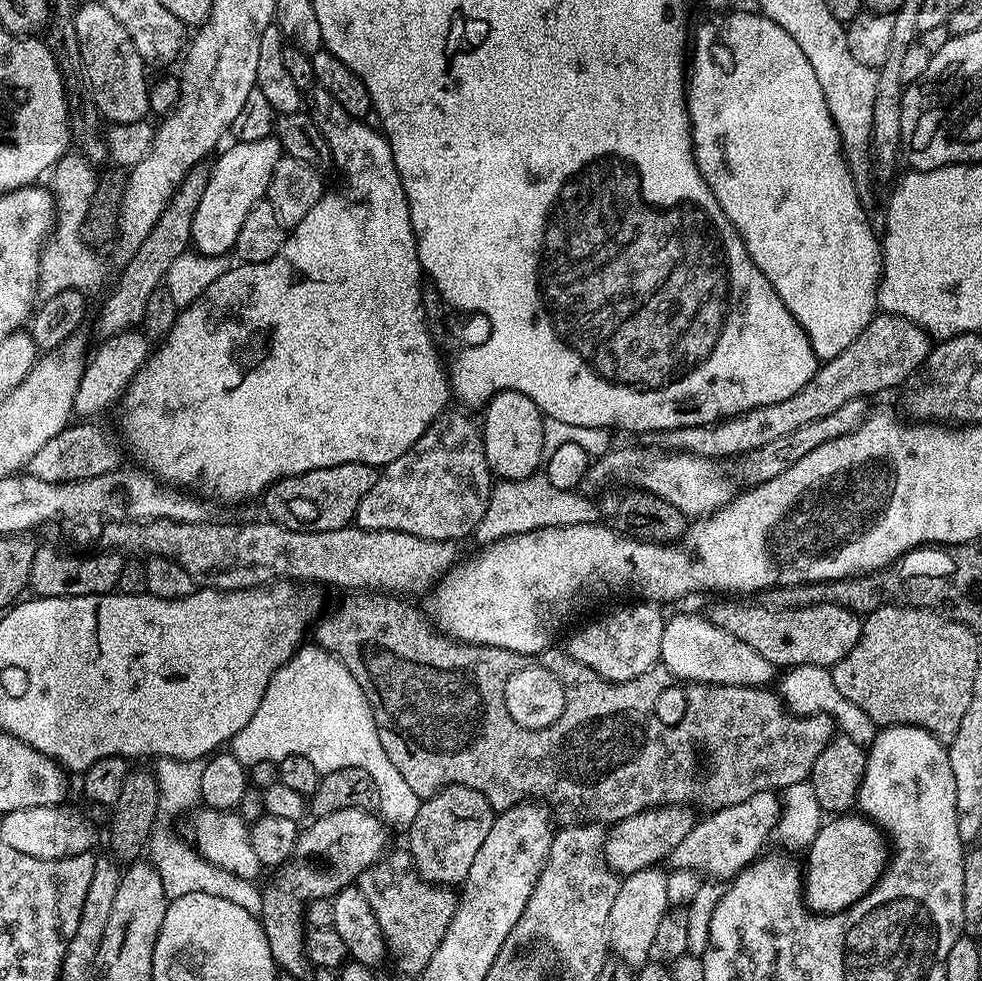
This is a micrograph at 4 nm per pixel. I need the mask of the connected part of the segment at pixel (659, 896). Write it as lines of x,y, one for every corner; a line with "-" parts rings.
656,866
643,868
620,881
618,898
614,898
614,910
610,910
608,942
611,951
625,964
646,964
653,955
654,933
658,931
658,922
662,922
662,914
666,914
670,907
666,898
668,877
660,870

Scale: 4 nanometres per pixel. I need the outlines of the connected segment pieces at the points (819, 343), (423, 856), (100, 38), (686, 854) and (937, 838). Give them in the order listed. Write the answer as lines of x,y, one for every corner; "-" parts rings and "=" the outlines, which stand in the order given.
729,12
716,14
713,20
696,24
698,28
698,46
696,48
696,76
692,76
692,120
696,120
696,152
700,168
704,168
702,178
710,186
718,206
726,214
726,218
740,235
750,258
766,274
770,286
778,294
786,306
786,310
796,319
798,326
806,334
806,338
817,361
823,362
838,358
862,330
872,321
878,312
878,289
882,275
882,244
872,233
868,225
868,216
860,205
860,196
856,193
856,184
852,181
853,169
844,159
844,147
840,145
840,135
834,126
834,118
830,114
830,106
826,106
826,94
822,94
822,86
818,86
818,77
814,74
814,66
806,62
806,54
798,47
798,42
782,30
768,16
756,12
=
451,784
449,788
443,788
438,794
427,797
421,804
424,805
417,810
416,817
408,828
407,852
411,854
412,861
416,863
416,868
425,881
437,886
463,885
470,866
478,855
479,848
482,847
482,842
486,842
486,837
490,835
490,826
494,826
498,815
496,809
490,806
490,802
478,790
461,784
=
99,2
84,4
74,12
78,44
81,46
82,62
89,90
101,113
108,112
113,121
129,124
135,120
143,120
149,115
148,78
144,59
138,54
130,34
126,34
126,26
106,10
=
766,791
756,793
752,798
739,802
738,805
718,809
711,814
705,815
705,820
703,817
692,828
690,834
686,834
686,838
682,838
682,842
678,842
678,846
674,846
670,857
671,867
673,869
684,868
687,872
699,872
701,877
704,878
720,878
716,876
735,878
737,874
765,851
765,849
763,850
764,843
767,842
768,836
770,840
770,837
776,831
776,824
780,821
781,807
781,797
775,791
=
889,725
879,731
867,753
868,761
866,762
860,793
856,796
856,808
867,819
871,820
890,841
890,859
887,868
884,870
884,875
880,877
880,881
868,891
866,899
870,902
870,911
864,912
864,916
888,916
888,900
900,900
900,892
924,892
924,888
928,888
928,884
944,884
944,876
948,876
948,872
952,872
952,852
965,852
966,844
960,840
958,834
954,773
950,768
948,750
932,733
916,725

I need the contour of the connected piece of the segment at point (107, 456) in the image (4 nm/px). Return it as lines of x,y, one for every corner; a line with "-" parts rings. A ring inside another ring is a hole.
96,422
78,423
82,424
73,423
63,428
57,436
50,438
50,442
46,442
46,446
42,446
42,450
38,450
38,454
34,454
34,458
27,466
27,471
31,475
51,484
73,484
79,480
98,478
98,474
114,472
121,467
122,444
117,433
99,428
94,424

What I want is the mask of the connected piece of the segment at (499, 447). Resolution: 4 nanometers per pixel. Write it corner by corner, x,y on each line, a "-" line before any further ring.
497,392
488,401
483,412
484,449
488,468
492,473
504,472
502,476
505,481
524,480
533,470
539,469
545,463
546,455
543,452
545,415
533,400
526,398
526,394

